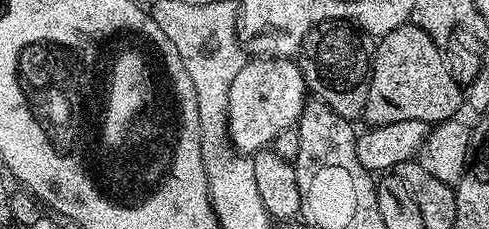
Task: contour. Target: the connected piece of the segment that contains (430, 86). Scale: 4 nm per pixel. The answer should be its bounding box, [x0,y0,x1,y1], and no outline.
[364,22,464,126]

